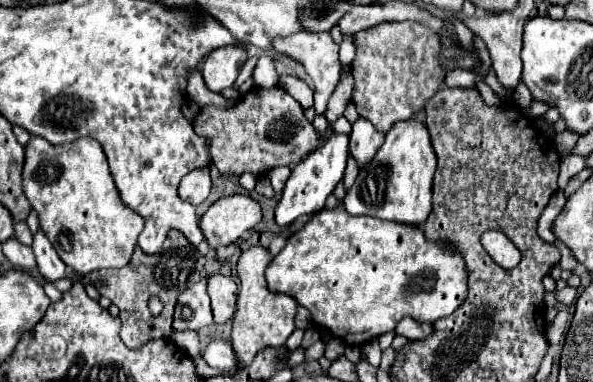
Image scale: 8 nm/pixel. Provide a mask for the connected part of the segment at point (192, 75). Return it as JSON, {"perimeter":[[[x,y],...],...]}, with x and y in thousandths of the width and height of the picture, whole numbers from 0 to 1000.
{"perimeter":[[[322,181],[319,186],[319,217],[315,217],[315,249],[322,264],[336,270],[336,275],[346,275],[346,270],[366,270],[369,280],[383,275],[383,259],[369,243],[359,243],[346,228],[346,212],[339,202],[339,186],[336,181]]]}

